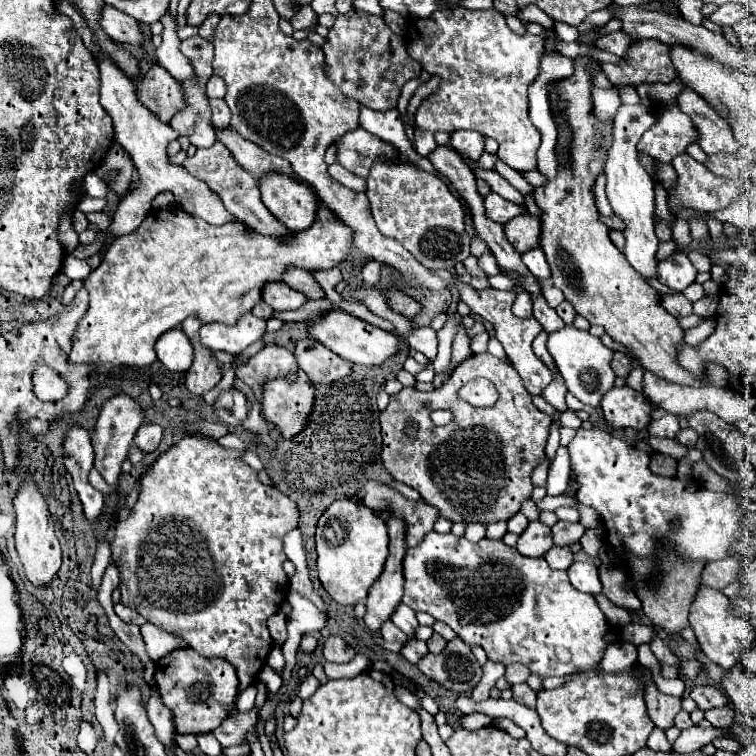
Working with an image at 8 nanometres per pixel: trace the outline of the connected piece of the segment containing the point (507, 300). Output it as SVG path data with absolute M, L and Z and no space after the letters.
M457 281L457 293L461 297L463 303L469 305L469 309L481 317L485 317L493 327L495 327L495 337L501 341L509 361L513 363L513 367L517 369L517 373L521 375L523 379L523 385L527 389L529 395L541 395L543 389L551 383L551 371L535 357L533 349L531 349L531 341L543 331L543 327L537 323L535 317L529 317L529 319L521 319L521 317L515 317L511 313L511 305L515 301L515 293L511 291L499 291L499 289L485 289L485 291L479 291L479 289L473 289L471 285L465 285L461 281Z

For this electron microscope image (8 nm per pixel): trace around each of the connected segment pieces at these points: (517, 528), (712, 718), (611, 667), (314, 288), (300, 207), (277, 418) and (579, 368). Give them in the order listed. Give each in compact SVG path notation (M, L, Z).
M517 513L513 519L509 519L507 521L507 525L509 525L509 531L511 533L517 533L517 535L521 535L523 531L525 531L525 527L527 527L527 517L523 515L523 513Z
M725 705L721 709L707 709L705 711L705 719L713 725L713 727L729 727L733 723L733 717L735 717L735 711L733 707Z
M611 643L605 649L605 657L597 665L597 673L621 673L633 667L637 661L637 647L633 643Z
M289 267L283 275L283 283L291 285L293 289L301 291L307 295L307 299L321 299L325 297L325 293L321 291L321 287L317 285L317 281L313 279L313 275L305 269L295 269L295 267Z
M269 173L269 177L261 177L259 191L267 209L291 231L307 229L313 223L317 211L317 195L303 181L297 181L295 177L283 177L283 173Z
M299 369L295 383L273 379L265 385L263 411L269 423L277 425L283 437L293 437L305 427L305 419L313 407L313 393L309 377Z
M571 325L563 327L561 331L551 333L549 341L547 341L547 349L553 355L553 359L559 367L559 373L565 379L567 391L573 393L581 403L599 407L601 397L613 387L613 381L615 381L615 373L611 369L611 359L613 359L615 351L609 349L607 345L603 345L603 341L599 337L591 335L589 331L581 331Z

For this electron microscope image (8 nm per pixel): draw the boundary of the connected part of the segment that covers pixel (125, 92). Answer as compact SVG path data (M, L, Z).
M99 51L99 71L101 71L101 105L103 109L111 115L113 119L113 129L115 129L115 141L131 155L137 171L139 171L139 187L135 187L127 197L125 197L125 211L141 211L141 221L149 215L151 203L157 193L161 191L171 191L177 199L177 205L183 207L187 213L197 215L213 225L223 225L225 221L231 219L231 213L223 207L221 199L197 177L193 177L185 167L173 165L167 155L167 145L169 141L177 139L179 135L165 123L161 123L155 113L145 109L137 97L135 97L135 87L133 83L109 61L109 57Z

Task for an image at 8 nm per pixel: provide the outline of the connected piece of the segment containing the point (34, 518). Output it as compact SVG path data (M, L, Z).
M27 475L25 481L21 483L21 487L17 489L13 505L15 505L15 513L17 513L15 543L17 543L19 559L25 567L25 575L33 585L47 585L47 583L51 583L57 569L61 567L61 547L59 547L59 541L53 531L53 521L49 521L51 515L47 509L47 501L31 475Z

